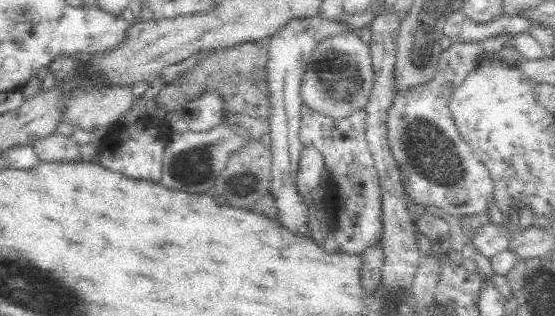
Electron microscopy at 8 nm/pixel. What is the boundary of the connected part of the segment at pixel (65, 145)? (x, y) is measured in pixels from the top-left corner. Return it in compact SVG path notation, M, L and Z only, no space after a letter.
M49 134L32 143L38 161L77 161L79 144L70 135Z

